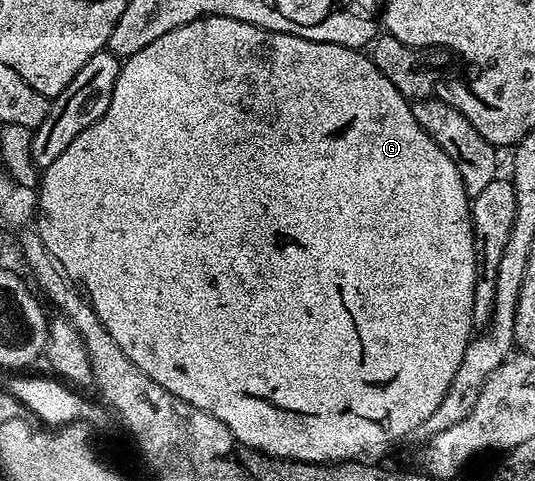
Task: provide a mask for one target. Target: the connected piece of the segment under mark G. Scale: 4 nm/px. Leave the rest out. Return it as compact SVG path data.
M202 17L202 18L197 18L197 19L196 19L196 20L194 20L194 21L193 21L193 22L192 22L192 23L188 23L188 24L184 24L184 25L183 25L183 26L182 26L182 27L180 27L180 28L176 28L176 29L175 29L175 30L174 30L174 31L172 31L172 32L167 32L167 34L166 34L166 36L161 36L161 37L159 37L159 38L158 38L158 40L156 40L156 41L154 41L154 42L153 42L153 43L152 43L152 44L149 44L149 45L147 45L147 46L146 46L146 48L143 48L143 50L141 50L141 51L140 51L140 52L137 52L137 53L135 53L135 54L133 54L133 55L131 55L131 56L130 56L130 57L129 57L129 58L126 58L126 59L123 59L123 62L122 62L122 65L121 65L121 67L120 67L120 75L119 75L119 76L118 76L118 80L117 80L117 81L116 81L116 83L115 83L115 84L114 84L114 92L113 92L113 93L112 93L112 95L111 95L111 96L110 96L110 108L106 108L106 112L105 112L105 113L104 113L104 115L103 115L103 116L102 116L102 117L100 117L100 118L99 118L99 120L98 120L98 121L97 121L97 122L96 122L96 123L94 123L94 124L93 124L93 126L91 126L91 127L90 127L90 128L86 128L86 132L82 132L82 133L81 133L81 134L79 134L79 135L78 135L78 137L77 137L77 138L76 138L76 139L75 139L75 140L74 140L74 144L70 144L70 148L66 148L66 152L62 152L62 156L58 156L58 160L54 160L54 164L50 164L50 165L49 165L49 166L45 166L45 167L43 167L43 170L42 170L42 177L41 177L41 178L40 178L40 179L39 179L39 182L38 182L38 226L39 226L39 222L40 222L40 227L38 227L38 233L39 233L39 235L40 235L40 239L41 239L41 240L42 240L42 244L46 244L46 248L47 248L47 249L48 249L48 251L49 251L49 252L50 252L50 253L52 253L52 254L53 254L53 256L55 256L55 258L56 258L56 259L57 259L57 260L58 260L58 261L60 261L60 263L61 263L61 264L62 264L62 268L63 268L63 269L64 269L64 270L65 270L65 271L66 271L66 273L68 273L68 276L69 276L69 278L71 278L71 279L73 279L73 280L75 280L75 281L76 281L76 282L77 282L77 283L80 283L80 284L82 284L82 286L83 286L83 289L84 289L84 290L85 290L85 291L86 291L86 297L87 297L87 299L88 299L88 301L89 301L89 302L91 302L91 304L92 304L92 307L93 307L93 308L94 308L94 312L95 312L95 313L96 313L96 315L97 315L97 316L98 316L98 320L102 320L102 324L103 324L103 325L104 325L104 327L105 327L105 328L106 328L106 332L110 332L110 336L114 336L114 344L118 344L118 348L122 348L122 352L126 352L126 356L130 356L130 360L134 360L134 364L135 364L135 365L136 365L136 366L137 366L137 367L138 367L138 368L139 368L139 369L140 369L140 370L141 370L141 371L142 371L142 372L146 372L146 376L150 376L150 380L154 380L154 384L162 384L162 388L166 388L166 392L170 392L170 393L171 393L171 394L173 394L173 395L174 395L174 396L178 396L178 400L186 400L186 404L190 404L190 405L191 405L191 406L193 406L193 407L194 407L194 408L202 408L202 412L210 412L210 413L211 413L211 414L212 414L212 415L213 415L213 416L215 416L215 418L217 418L217 419L218 419L218 420L222 420L222 424L226 424L226 428L230 428L230 432L231 432L231 433L232 433L232 436L233 436L233 438L235 438L235 439L236 439L236 441L237 441L237 443L239 443L239 445L240 445L240 446L241 446L241 447L244 447L244 446L253 446L253 447L252 447L252 448L251 448L251 449L252 449L252 450L253 450L253 451L256 451L256 452L259 452L259 453L261 453L261 454L273 454L273 455L274 455L274 456L282 456L282 457L283 457L283 458L293 458L293 459L294 459L294 460L302 460L302 461L303 461L303 462L319 462L319 463L321 463L321 464L339 464L339 463L342 463L342 462L362 462L362 461L365 461L365 460L380 460L380 459L383 459L383 458L380 458L380 457L382 457L382 456L383 456L383 454L384 454L384 453L386 453L386 452L387 452L387 450L388 450L388 449L390 449L390 448L391 448L391 446L396 446L396 445L398 445L398 444L399 444L399 442L400 442L400 441L402 441L402 440L403 440L403 438L408 438L408 437L410 437L410 436L411 436L411 434L412 434L412 433L414 433L414 432L415 432L415 430L416 430L416 429L418 429L418 428L419 428L419 426L421 426L421 427L423 427L423 426L424 426L424 425L425 425L425 424L426 424L426 423L427 423L427 422L428 422L428 421L429 421L429 420L430 420L430 416L434 416L434 408L438 408L438 404L442 404L442 396L446 396L446 374L443 374L443 372L442 372L442 371L440 371L440 370L439 370L439 368L438 368L438 367L436 367L436 366L412 366L412 367L410 367L410 368L409 368L409 370L407 370L407 368L406 368L406 367L404 367L404 366L400 366L400 367L396 367L396 366L392 366L392 367L390 367L390 368L389 368L389 370L387 370L387 368L386 368L386 367L384 367L384 362L449 362L449 364L455 364L455 363L457 363L457 362L460 362L460 361L461 361L461 360L462 360L462 356L463 356L463 355L464 355L464 353L465 353L465 352L466 352L466 348L467 348L467 347L468 347L468 344L469 344L469 342L471 342L471 341L472 341L472 339L473 339L473 337L474 337L474 323L473 323L473 320L472 320L472 309L473 309L473 308L474 308L474 284L475 284L475 283L476 283L476 241L475 241L475 240L474 240L474 232L473 232L473 231L472 231L472 208L471 208L471 205L470 205L470 197L469 197L469 195L468 195L468 192L467 192L467 190L466 190L466 188L465 188L465 187L464 187L464 184L463 184L463 180L462 180L462 176L460 176L460 175L459 175L459 172L458 172L458 168L457 168L457 167L456 167L456 165L455 165L455 164L454 164L454 160L450 160L450 156L446 156L446 152L442 152L442 148L438 148L438 144L437 144L437 143L436 143L436 141L435 141L435 140L434 140L434 139L433 139L433 138L432 138L432 137L430 137L430 136L429 136L429 135L428 135L428 134L427 134L427 133L426 133L426 131L425 131L425 130L424 130L424 129L423 129L423 128L422 128L422 124L418 124L418 120L414 120L414 112L413 112L413 111L412 111L412 108L413 108L413 103L412 103L412 102L411 102L411 101L408 101L408 100L407 100L407 99L406 99L406 98L404 98L404 96L403 96L403 94L401 94L401 92L400 92L400 91L399 91L399 90L398 90L398 88L396 88L396 87L395 87L395 86L394 86L394 84L392 84L392 83L391 83L391 82L390 82L390 80L388 80L388 79L387 79L387 78L386 78L386 76L384 76L384 75L383 75L383 74L382 74L382 72L380 72L380 71L379 71L379 70L378 70L378 68L377 68L377 67L376 67L376 66L375 66L375 64L374 64L374 63L373 63L373 62L372 62L372 60L371 60L371 57L369 57L369 55L368 55L368 54L367 54L367 53L364 53L364 52L361 52L361 51L360 51L360 50L359 50L359 49L352 49L352 48L350 48L350 47L342 47L342 46L339 46L339 45L338 45L338 44L334 44L334 43L316 43L316 42L315 42L315 41L314 41L314 40L310 40L310 39L304 39L304 38L301 38L301 37L300 37L300 36L299 36L299 35L298 35L298 34L297 34L297 33L296 33L296 32L293 32L293 33L284 33L284 32L282 32L282 31L278 31L278 30L276 30L276 29L275 29L275 28L267 28L267 29L264 29L264 28L262 28L262 27L256 27L256 26L255 26L255 25L254 25L254 24L248 24L248 23L243 23L243 22L242 22L242 20L234 20L234 19L228 19L228 18L219 18L219 17Z

